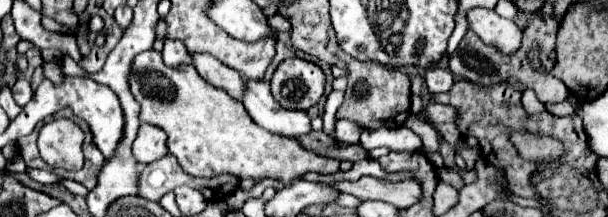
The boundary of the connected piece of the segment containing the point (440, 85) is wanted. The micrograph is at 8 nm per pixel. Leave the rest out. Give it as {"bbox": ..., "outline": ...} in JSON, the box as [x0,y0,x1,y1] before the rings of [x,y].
{"bbox":[425,66,453,94],"outline":[[[435,66],[435,68],[429,68],[429,70],[427,70],[425,82],[427,82],[427,88],[429,88],[433,94],[449,92],[449,90],[451,90],[451,84],[453,84],[453,74],[451,74],[449,70],[443,70],[443,68]]]}

